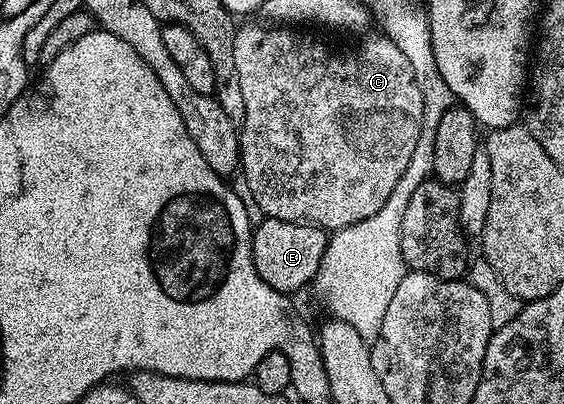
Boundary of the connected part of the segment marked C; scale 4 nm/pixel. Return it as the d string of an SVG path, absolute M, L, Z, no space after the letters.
M259 25L236 28L233 43L233 59L237 63L237 75L241 78L241 92L245 98L245 119L239 129L239 163L241 178L255 200L254 208L264 217L292 221L298 225L316 225L328 231L344 229L353 223L361 223L361 219L369 219L369 215L377 215L377 211L385 207L389 195L393 195L397 179L401 179L405 167L409 167L409 158L413 156L413 147L417 147L417 135L421 135L423 126L421 87L417 87L409 59L405 59L397 43L393 43L386 35L367 37L348 53L334 53L327 49L325 42L314 41L307 33L298 33L295 30L298 28L271 28L275 29L262 29Z

